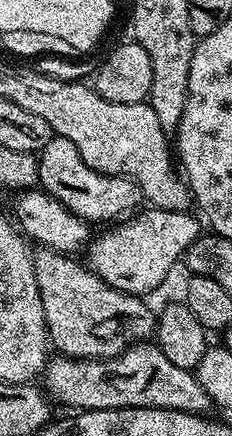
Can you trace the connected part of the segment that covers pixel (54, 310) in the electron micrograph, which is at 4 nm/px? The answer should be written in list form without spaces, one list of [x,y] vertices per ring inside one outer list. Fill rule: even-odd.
[[[40,248],[32,255],[34,276],[42,296],[48,341],[65,358],[116,358],[129,346],[153,337],[157,315],[143,297],[127,294],[106,284],[83,261]]]

